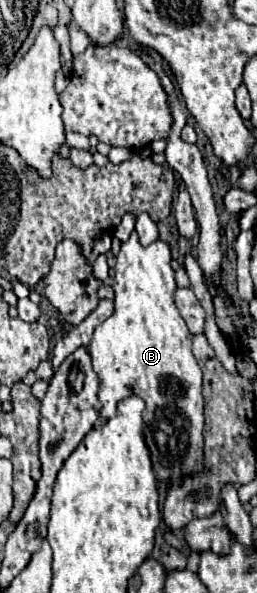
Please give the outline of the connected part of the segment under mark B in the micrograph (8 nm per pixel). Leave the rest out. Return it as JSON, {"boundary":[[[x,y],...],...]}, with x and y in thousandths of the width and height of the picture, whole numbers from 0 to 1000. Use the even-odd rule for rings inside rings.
{"boundary":[[[514,393],[451,437],[444,450],[444,531],[428,531],[397,548],[374,551],[366,568],[342,582],[342,595],[358,602],[366,629],[381,632],[381,673],[389,673],[389,713],[412,713],[444,703],[451,680],[537,666],[568,680],[560,693],[560,744],[584,761],[591,794],[615,815],[654,815],[654,825],[708,815],[708,804],[755,804],[802,798],[809,784],[794,777],[794,744],[786,744],[786,626],[747,599],[747,562],[724,555],[716,538],[700,535],[669,494],[685,487],[677,454],[661,450],[661,420],[638,406],[584,410],[553,417],[537,396]]]}

